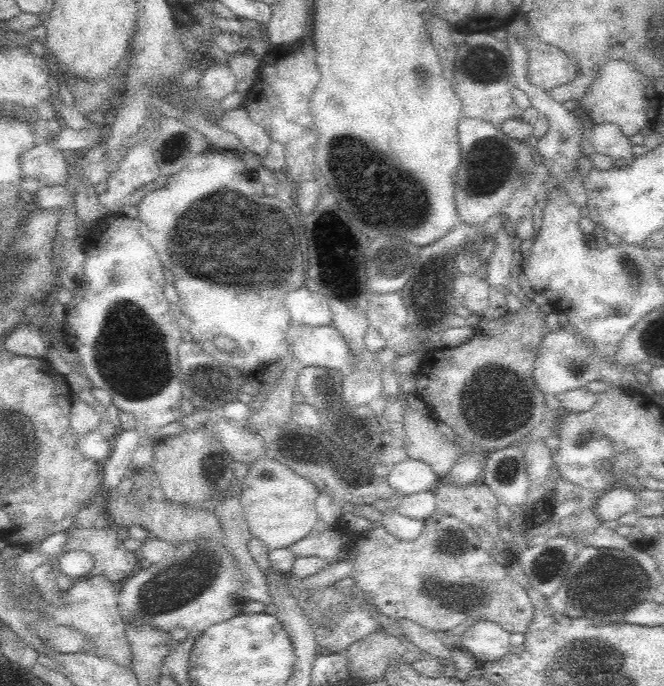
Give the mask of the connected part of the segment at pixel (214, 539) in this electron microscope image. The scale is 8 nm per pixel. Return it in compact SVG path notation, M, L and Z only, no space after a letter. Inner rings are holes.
M220 528L211 537L184 541L178 543L176 548L172 558L150 563L148 568L138 567L119 584L118 611L127 624L168 633L174 628L184 628L196 640L214 624L243 614L244 608L252 601L245 596L242 568L236 557L228 551L228 545L224 543L224 535Z

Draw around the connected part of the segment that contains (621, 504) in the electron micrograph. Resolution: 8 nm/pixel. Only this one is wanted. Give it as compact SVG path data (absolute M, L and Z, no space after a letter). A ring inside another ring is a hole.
M612 488L598 494L594 513L600 521L617 520L627 512L636 512L636 493L626 488Z

